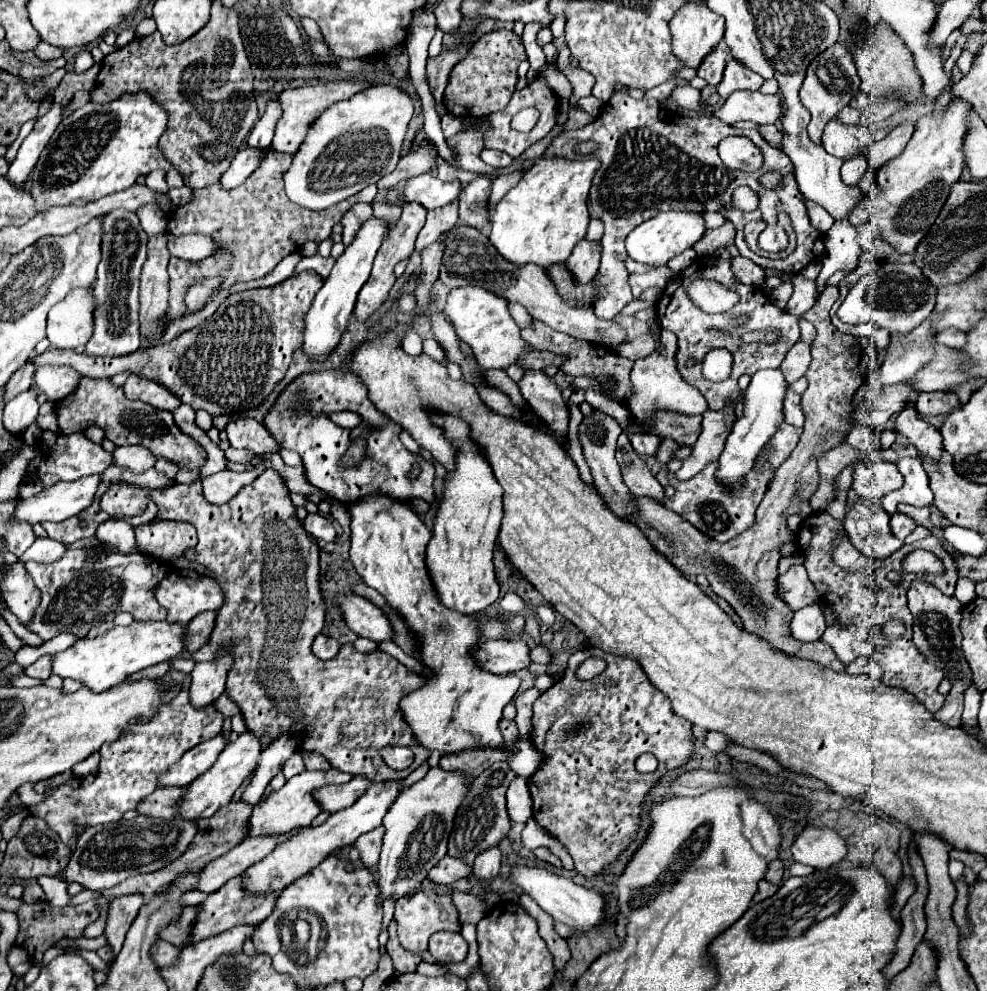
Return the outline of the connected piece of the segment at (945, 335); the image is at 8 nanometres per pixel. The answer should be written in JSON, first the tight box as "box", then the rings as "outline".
{"box":[937,328,965,348],"outline":[[[947,328],[947,332],[939,332],[937,334],[937,344],[945,344],[949,348],[963,348],[965,346],[965,332],[955,330],[955,328]]]}

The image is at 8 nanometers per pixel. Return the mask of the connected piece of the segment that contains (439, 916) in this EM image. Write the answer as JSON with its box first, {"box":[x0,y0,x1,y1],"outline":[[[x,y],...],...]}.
{"box":[395,888,460,954],"outline":[[[421,888],[409,896],[403,896],[395,902],[395,920],[399,924],[397,934],[403,944],[403,948],[411,950],[413,954],[421,954],[427,950],[427,940],[431,934],[439,931],[460,932],[459,914],[457,908],[451,902],[449,894],[437,894],[431,888]]]}

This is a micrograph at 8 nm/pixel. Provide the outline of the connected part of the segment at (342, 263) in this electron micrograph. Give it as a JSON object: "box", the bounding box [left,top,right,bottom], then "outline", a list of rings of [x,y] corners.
{"box":[301,218,387,362],"outline":[[[371,218],[367,220],[361,230],[357,232],[357,240],[353,240],[343,256],[339,256],[335,260],[335,266],[331,270],[331,276],[325,280],[323,288],[317,292],[309,312],[305,314],[305,328],[303,328],[303,344],[301,344],[301,352],[311,360],[311,362],[325,362],[331,352],[337,348],[337,344],[341,342],[341,336],[349,324],[349,316],[355,308],[355,300],[357,294],[361,290],[361,286],[367,282],[369,274],[371,274],[371,266],[375,260],[375,254],[383,242],[383,236],[387,232],[387,224],[383,220]]]}

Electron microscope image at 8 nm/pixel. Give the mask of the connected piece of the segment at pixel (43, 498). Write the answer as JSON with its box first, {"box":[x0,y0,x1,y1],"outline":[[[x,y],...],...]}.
{"box":[15,476,101,524],"outline":[[[85,476],[73,482],[57,482],[45,488],[37,496],[23,500],[15,512],[17,520],[27,520],[29,524],[39,522],[63,522],[65,518],[77,516],[87,510],[97,494],[101,476]]]}

